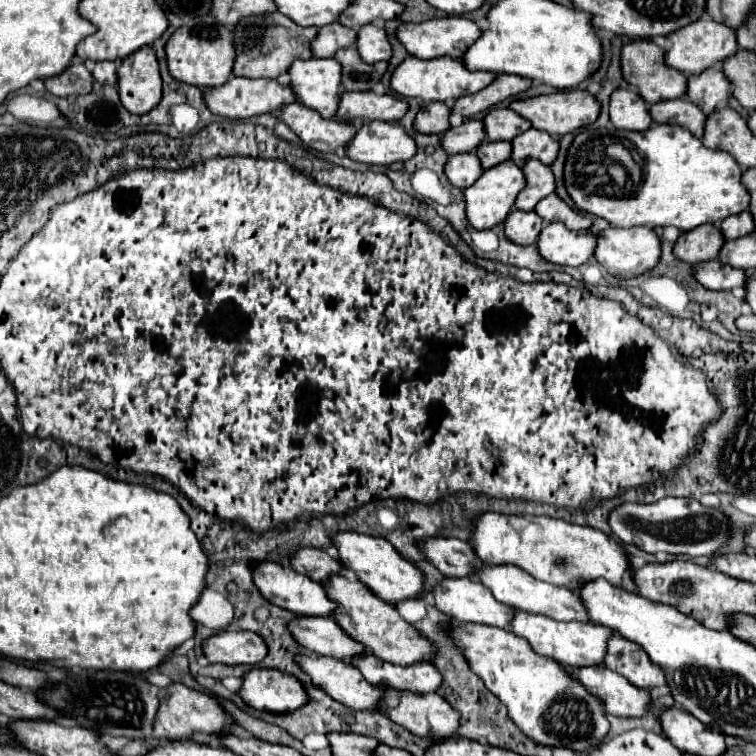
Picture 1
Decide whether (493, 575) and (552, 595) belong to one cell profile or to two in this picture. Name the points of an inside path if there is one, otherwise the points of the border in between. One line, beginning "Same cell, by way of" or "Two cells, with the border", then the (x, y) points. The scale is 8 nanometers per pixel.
Same cell, by way of (513, 593)

